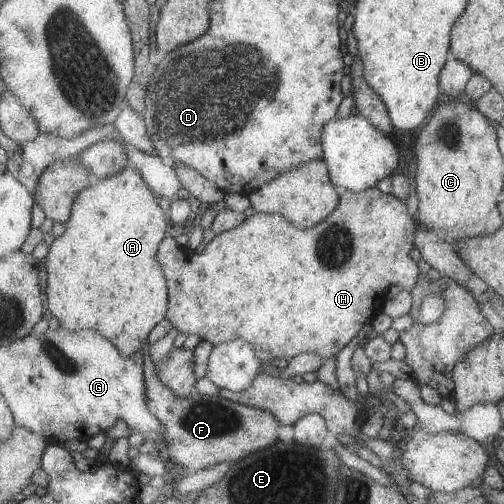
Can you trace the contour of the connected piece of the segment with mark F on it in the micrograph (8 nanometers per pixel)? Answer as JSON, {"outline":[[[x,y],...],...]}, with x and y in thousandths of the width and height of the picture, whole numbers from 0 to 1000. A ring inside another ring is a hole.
{"outline":[[[292,702],[286,708],[294,808],[312,829],[317,829],[329,849],[325,869],[333,879],[335,915],[359,921],[375,933],[375,938],[389,938],[435,921],[435,917],[458,915],[464,919],[488,905],[502,903],[504,897],[520,895],[552,875],[550,853],[554,853],[558,837],[540,817],[456,796],[442,790],[429,774],[407,784],[393,774],[383,774],[375,786],[359,792],[341,772],[331,770],[319,758],[310,718],[300,702]]]}

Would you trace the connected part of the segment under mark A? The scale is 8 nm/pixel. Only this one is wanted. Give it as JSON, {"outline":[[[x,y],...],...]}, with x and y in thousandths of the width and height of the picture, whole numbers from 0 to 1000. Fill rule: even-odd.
{"outline":[[[252,329],[236,343],[190,357],[157,385],[125,468],[103,480],[93,504],[97,627],[113,631],[117,647],[135,657],[181,653],[210,667],[246,708],[272,702],[294,679],[298,659],[329,631],[331,552],[319,536],[313,492],[331,468],[337,438],[319,413],[315,389],[296,373],[272,333]]]}

